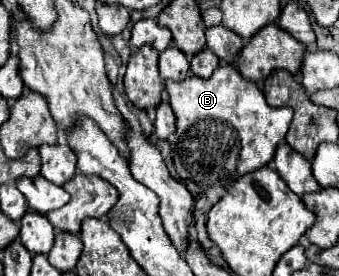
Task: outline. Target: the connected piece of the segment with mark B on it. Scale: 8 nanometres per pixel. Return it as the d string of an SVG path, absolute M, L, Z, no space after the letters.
M224 64L216 68L210 78L188 76L182 82L166 80L166 92L170 96L172 108L166 102L160 102L156 106L154 132L158 138L166 140L174 132L174 116L176 116L176 132L168 138L172 146L172 160L174 160L176 176L182 182L194 182L200 190L214 190L220 196L240 176L266 166L274 158L274 148L286 136L290 120L292 120L290 108L270 108L262 92L258 90L258 86L252 80L242 78L240 72L232 64Z

